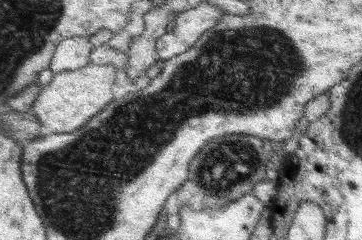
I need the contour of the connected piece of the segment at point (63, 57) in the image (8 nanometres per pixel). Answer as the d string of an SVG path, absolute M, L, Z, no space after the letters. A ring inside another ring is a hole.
M76 36L59 42L51 58L49 69L53 74L60 74L63 70L78 70L89 63L93 48L91 38L85 36Z

